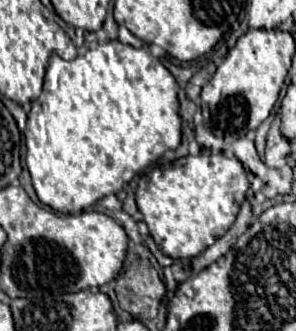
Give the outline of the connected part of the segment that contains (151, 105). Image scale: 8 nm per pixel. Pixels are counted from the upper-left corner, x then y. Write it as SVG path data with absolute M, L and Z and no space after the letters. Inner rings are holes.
M108 41L72 61L52 55L42 95L32 103L26 123L26 165L38 199L58 213L80 213L102 197L118 193L134 175L160 159L166 149L176 149L182 139L178 89L172 73L150 53L148 45L136 49Z

